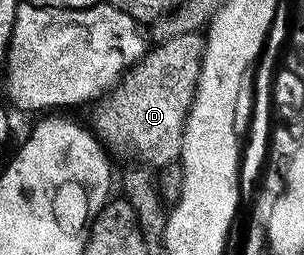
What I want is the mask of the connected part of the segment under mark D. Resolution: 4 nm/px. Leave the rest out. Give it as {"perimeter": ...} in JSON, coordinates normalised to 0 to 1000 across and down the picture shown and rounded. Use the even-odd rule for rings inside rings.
{"perimeter":[[[661,125],[579,137],[549,161],[523,161],[503,184],[484,188],[474,220],[414,275],[411,302],[349,376],[306,400],[303,518],[365,604],[418,600],[454,627],[444,635],[480,655],[543,655],[576,643],[595,620],[612,455],[625,447],[638,361],[658,310],[668,188],[671,145]]]}

